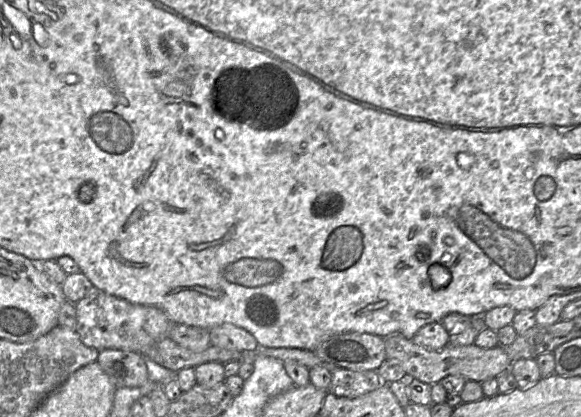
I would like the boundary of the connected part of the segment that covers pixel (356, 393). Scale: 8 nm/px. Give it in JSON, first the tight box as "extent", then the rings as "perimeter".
{"extent":[329,368,383,399],"perimeter":[[[334,368],[331,371],[329,393],[349,399],[360,397],[383,385],[377,371],[352,371],[345,368]]]}

